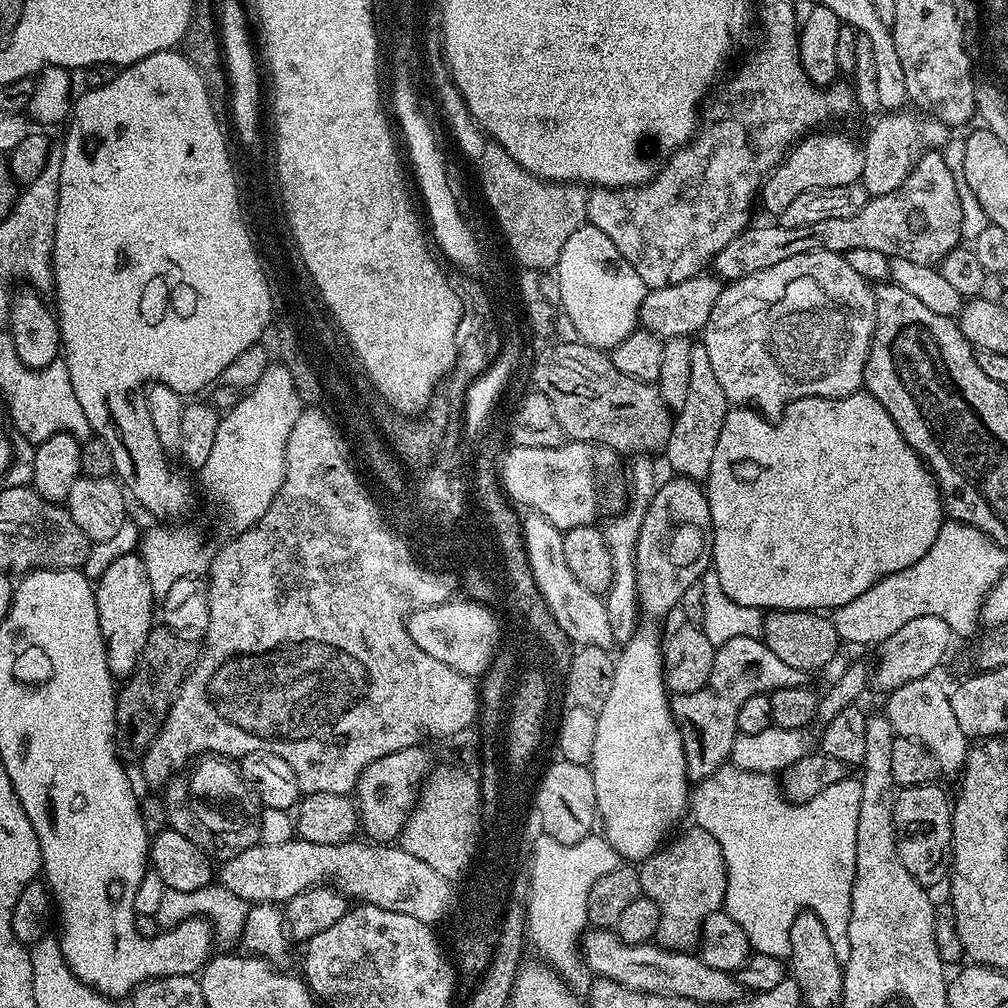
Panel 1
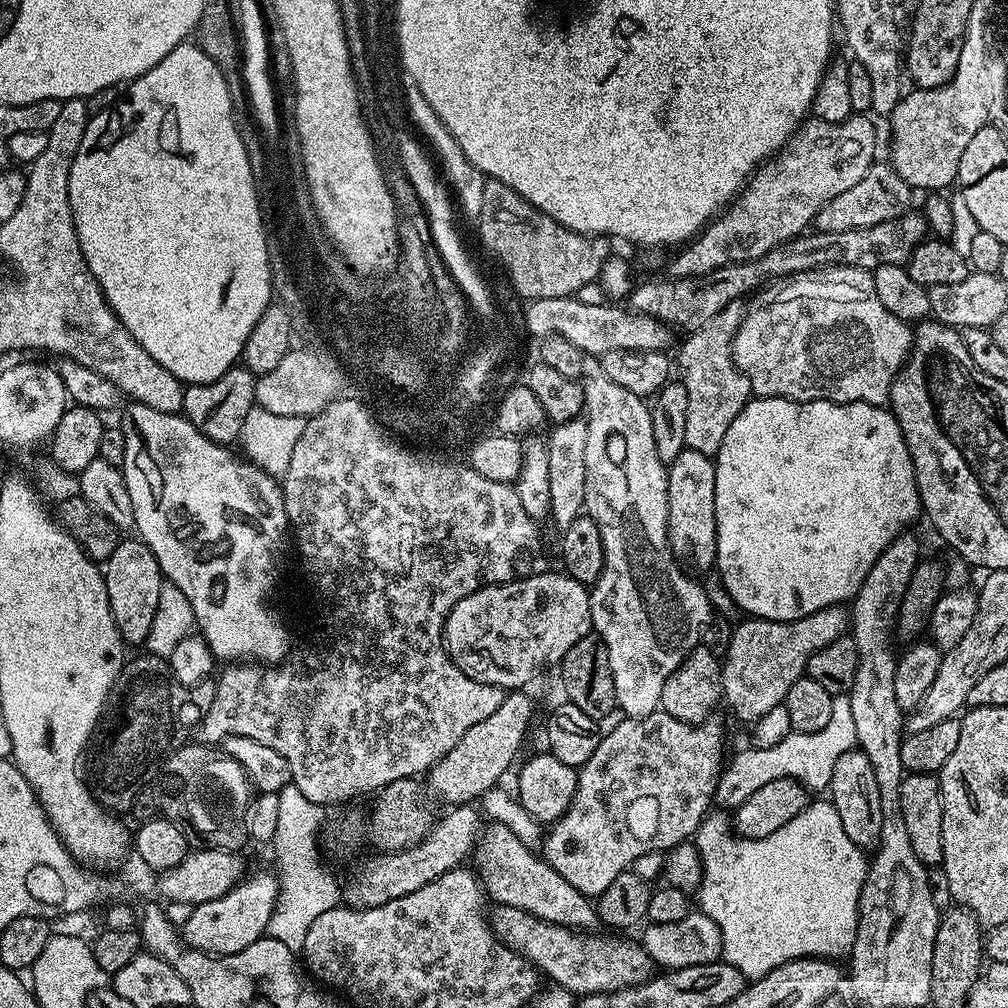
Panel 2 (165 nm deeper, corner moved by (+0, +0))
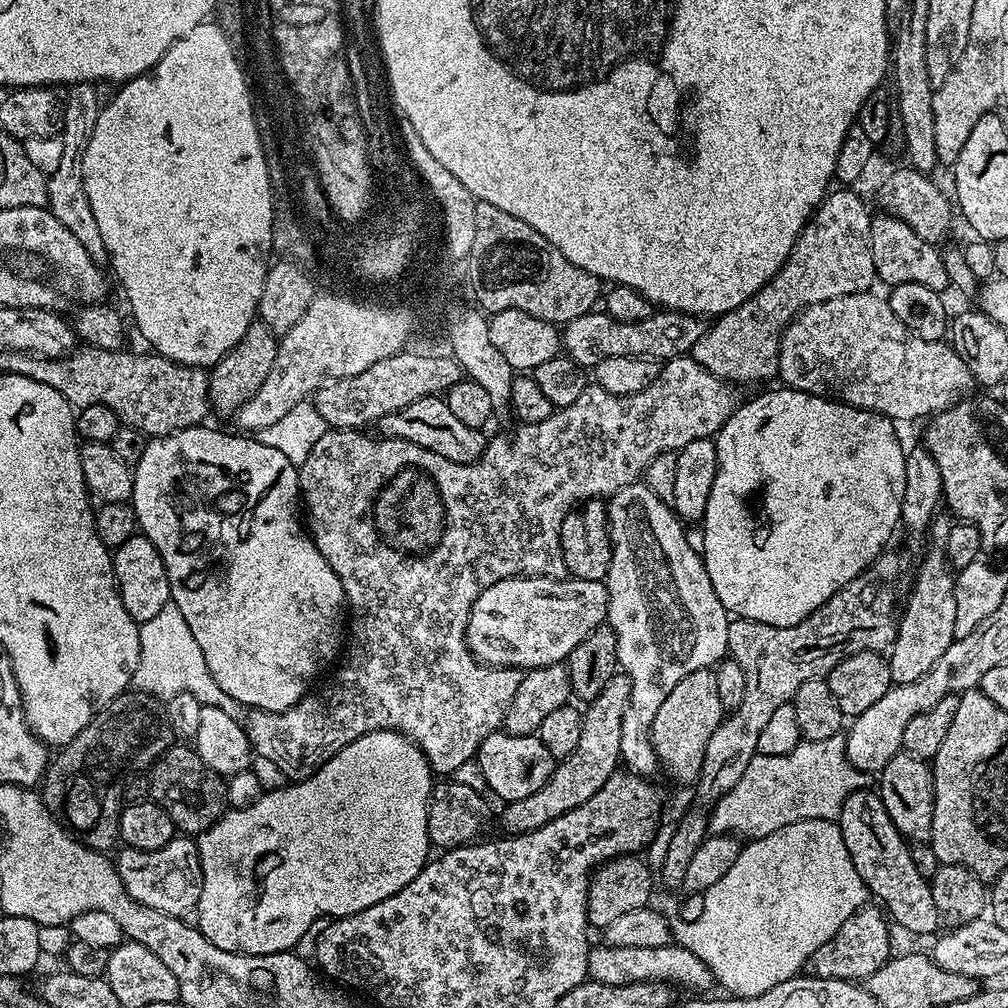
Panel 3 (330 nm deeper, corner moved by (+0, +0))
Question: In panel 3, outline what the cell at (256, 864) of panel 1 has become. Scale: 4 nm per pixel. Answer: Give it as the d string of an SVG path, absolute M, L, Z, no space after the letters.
M177 834L170 843L153 852L127 846L121 849L120 857L115 857L114 863L122 886L132 900L162 914L181 918L187 917L195 909L202 877L198 844L191 835Z

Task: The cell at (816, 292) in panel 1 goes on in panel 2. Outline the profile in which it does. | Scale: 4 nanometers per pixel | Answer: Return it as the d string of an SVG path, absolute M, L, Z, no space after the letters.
M849 264L809 268L769 283L759 293L761 296L747 305L744 321L732 343L732 361L750 382L757 397L829 400L835 404L888 404L892 381L912 350L914 332L886 310L878 298L872 275L867 268L852 268Z

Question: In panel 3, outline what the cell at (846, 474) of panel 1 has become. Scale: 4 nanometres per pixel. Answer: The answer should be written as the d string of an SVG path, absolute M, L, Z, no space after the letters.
M787 386L779 387L745 404L743 401L714 437L718 466L714 486L710 490L710 502L706 502L706 514L702 521L702 557L711 585L729 614L742 620L766 622L770 626L785 628L802 622L811 612L818 610L818 606L825 604L834 593L858 578L858 574L865 572L889 547L888 539L900 524L902 493L906 490L906 448L900 445L897 425L881 412L867 412L864 408L841 404L839 400L829 400L826 396L811 396Z

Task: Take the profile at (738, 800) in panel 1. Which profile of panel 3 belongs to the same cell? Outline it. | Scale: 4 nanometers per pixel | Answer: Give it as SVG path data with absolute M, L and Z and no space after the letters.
M836 820L794 822L790 826L782 826L782 830L774 830L774 834L766 834L745 843L741 847L734 866L730 866L730 870L726 870L726 874L722 874L722 878L718 878L718 882L714 882L714 886L707 888L703 896L705 902L702 914L694 922L677 923L677 928L676 925L674 928L674 940L686 950L690 950L690 954L698 954L698 958L702 958L702 962L706 962L706 966L710 966L713 981L719 987L721 984L728 991L725 993L732 996L766 994L766 990L778 986L778 982L786 982L790 977L797 975L803 969L800 967L803 964L805 967L811 961L818 946L822 946L822 942L830 942L830 938L834 938L834 934L838 934L842 922L846 922L846 918L850 918L857 910L865 907L870 900L868 887L862 882L858 870L854 870L854 862L850 862L850 850L846 850L846 842L842 842L840 826Z

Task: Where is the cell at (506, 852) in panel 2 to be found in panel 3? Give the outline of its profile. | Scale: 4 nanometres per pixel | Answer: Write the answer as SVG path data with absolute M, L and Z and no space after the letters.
M670 942L666 946L611 946L589 947L588 975L593 980L610 986L626 986L634 982L650 982L657 980L663 984L671 984L677 989L689 988L692 994L708 994L714 988L712 971L698 954L690 954L682 945Z

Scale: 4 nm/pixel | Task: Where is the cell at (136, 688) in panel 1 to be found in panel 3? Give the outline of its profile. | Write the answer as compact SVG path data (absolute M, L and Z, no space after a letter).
M125 690L108 705L97 711L89 724L69 744L51 757L42 781L42 799L53 816L78 837L81 844L97 850L108 850L120 835L120 809L125 803L122 788L125 778L144 774L159 760L163 752L173 747L174 735L161 701L145 692Z

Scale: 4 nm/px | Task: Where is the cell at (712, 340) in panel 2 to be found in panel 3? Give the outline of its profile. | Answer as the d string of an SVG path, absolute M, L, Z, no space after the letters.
M840 186L829 191L820 207L812 213L811 220L796 239L796 245L786 258L778 274L762 290L751 296L742 306L730 310L725 316L713 319L705 327L702 338L691 350L691 356L698 361L707 372L713 372L720 380L744 384L747 380L768 380L780 371L780 338L788 325L795 320L802 308L810 304L821 304L830 298L838 298L855 292L867 292L877 283L874 270L874 254L870 250L870 226L874 219L868 213L860 196L848 186Z

